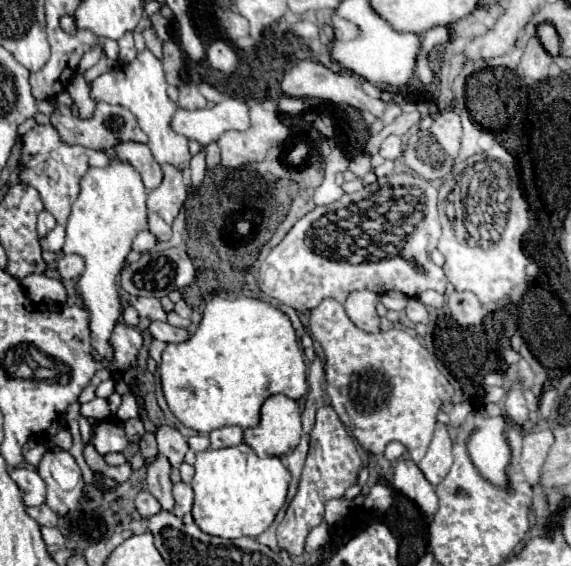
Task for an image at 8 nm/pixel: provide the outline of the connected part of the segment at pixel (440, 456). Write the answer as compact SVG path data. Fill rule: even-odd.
M436 424L436 432L426 456L418 462L418 468L432 486L438 486L440 480L450 472L452 466L452 440L448 436L446 424Z

